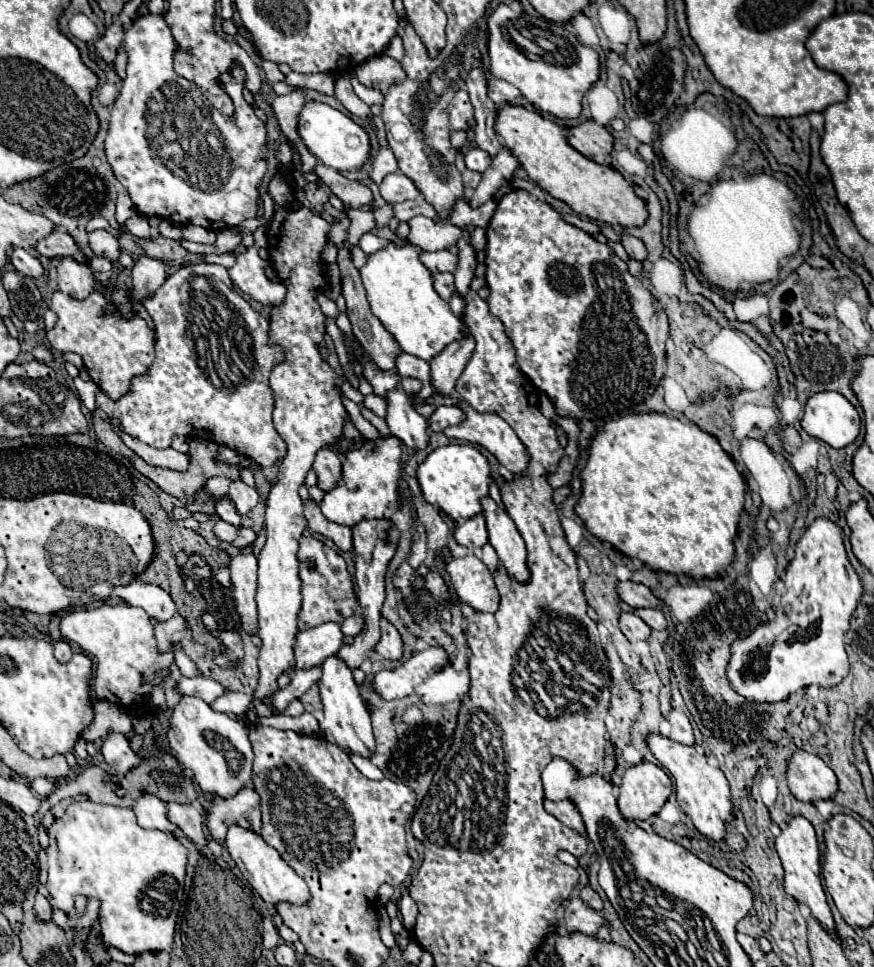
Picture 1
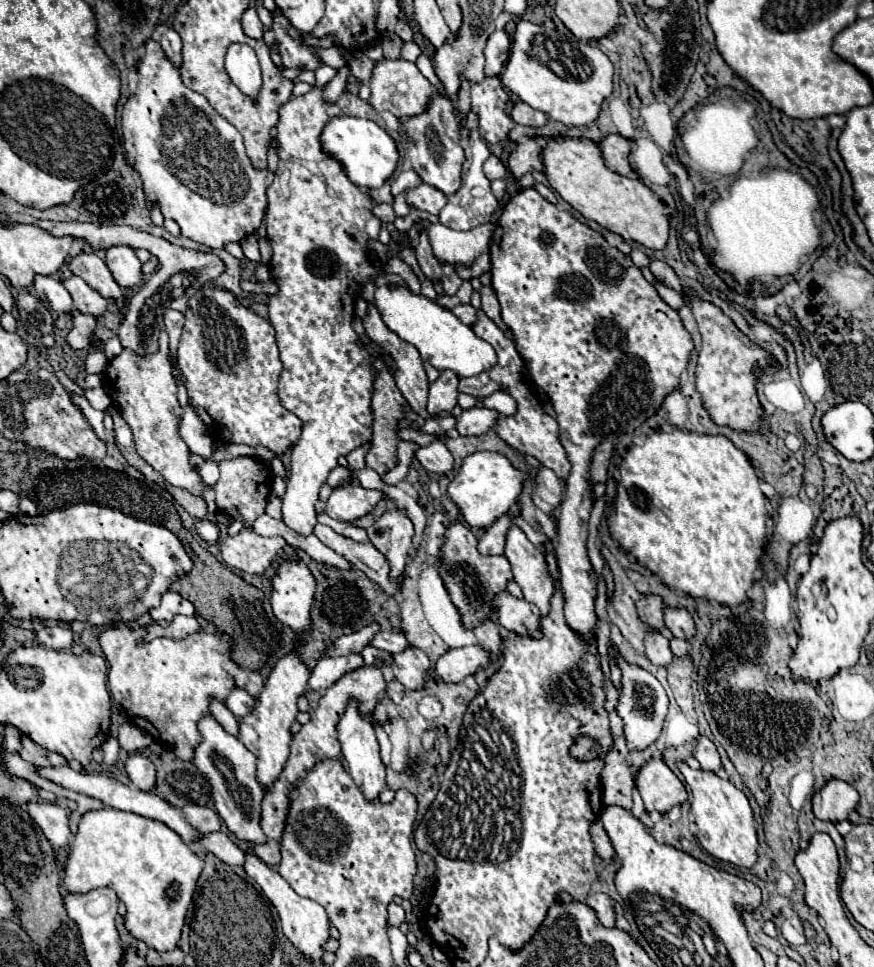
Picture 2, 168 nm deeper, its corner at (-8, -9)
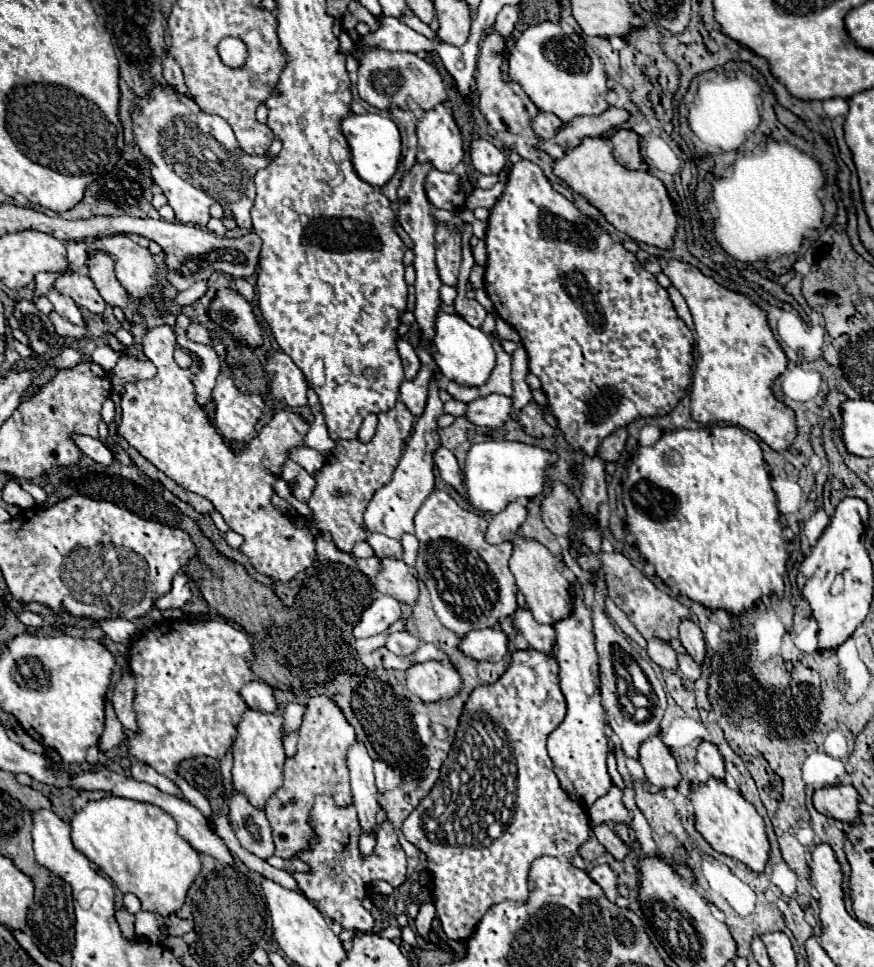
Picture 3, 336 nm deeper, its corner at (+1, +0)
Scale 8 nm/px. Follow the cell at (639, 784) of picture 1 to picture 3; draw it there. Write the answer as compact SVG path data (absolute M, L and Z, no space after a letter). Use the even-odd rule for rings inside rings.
M652 737L640 745L638 761L644 767L646 785L656 785L660 789L678 787L680 773L676 761L660 737Z

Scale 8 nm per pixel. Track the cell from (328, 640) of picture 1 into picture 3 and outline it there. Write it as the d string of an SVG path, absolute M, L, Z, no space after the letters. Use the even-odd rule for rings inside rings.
M382 595L364 611L362 619L354 627L354 637L372 637L384 633L394 621L400 619L400 605L394 597Z

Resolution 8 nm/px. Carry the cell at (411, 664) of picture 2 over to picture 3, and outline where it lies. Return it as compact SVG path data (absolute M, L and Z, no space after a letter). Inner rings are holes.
M438 661L412 663L406 669L406 687L422 701L438 701L452 697L460 689L460 675Z

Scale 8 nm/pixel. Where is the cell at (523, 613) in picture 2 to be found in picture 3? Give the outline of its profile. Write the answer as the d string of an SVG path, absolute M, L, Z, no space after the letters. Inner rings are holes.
M518 607L512 615L514 625L518 627L518 631L526 637L526 641L530 643L530 647L538 649L538 651L552 651L554 643L556 643L556 631L552 625L542 625L538 621L534 621L532 613L524 607Z

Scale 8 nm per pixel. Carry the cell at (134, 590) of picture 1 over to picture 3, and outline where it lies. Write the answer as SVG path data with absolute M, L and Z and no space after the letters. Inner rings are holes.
M178 573L178 575L174 577L174 581L172 581L172 589L170 589L166 595L158 597L154 605L156 605L160 611L184 607L184 603L192 597L190 585L192 585L192 579L190 579L186 573Z

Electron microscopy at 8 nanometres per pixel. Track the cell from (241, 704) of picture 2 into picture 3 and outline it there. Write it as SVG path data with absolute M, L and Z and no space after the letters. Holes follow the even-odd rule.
M250 681L240 689L240 697L250 709L258 711L274 711L276 709L276 699L272 695L272 687L266 685L264 681Z

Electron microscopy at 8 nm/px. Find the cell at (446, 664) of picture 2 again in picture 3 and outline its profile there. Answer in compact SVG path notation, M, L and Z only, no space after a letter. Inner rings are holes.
M498 627L470 631L460 637L458 649L474 661L500 661L506 653L506 635Z

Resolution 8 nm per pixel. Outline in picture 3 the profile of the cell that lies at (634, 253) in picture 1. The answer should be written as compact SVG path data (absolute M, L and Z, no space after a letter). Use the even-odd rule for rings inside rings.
M660 259L658 261L662 267L662 273L666 273L672 281L672 285L682 293L686 299L692 319L694 319L694 329L698 335L698 359L696 359L696 369L692 375L692 389L690 389L690 413L692 419L708 425L714 421L724 421L736 427L742 427L754 435L758 435L766 445L770 445L776 451L784 451L790 441L796 435L796 425L794 425L794 411L788 409L784 403L780 403L772 395L772 381L784 373L786 369L786 355L778 341L774 339L766 315L752 305L748 295L732 293L718 285L714 279L704 277L696 267L674 261L674 259Z

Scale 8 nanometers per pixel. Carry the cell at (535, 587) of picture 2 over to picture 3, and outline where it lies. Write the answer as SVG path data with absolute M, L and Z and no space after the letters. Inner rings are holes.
M516 535L512 539L514 551L510 557L510 573L516 579L516 587L518 591L524 595L528 609L532 611L534 619L538 623L546 623L552 625L564 617L570 615L572 611L572 597L570 597L570 583L564 577L564 563L554 557L544 545L540 545L538 541L524 537L524 535Z

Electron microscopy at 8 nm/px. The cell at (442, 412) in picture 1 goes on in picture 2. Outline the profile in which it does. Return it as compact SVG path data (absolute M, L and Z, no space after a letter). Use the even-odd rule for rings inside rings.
M473 406L469 410L463 410L463 414L457 418L455 428L461 436L481 436L495 426L497 418L499 414L495 410L489 410L485 406Z

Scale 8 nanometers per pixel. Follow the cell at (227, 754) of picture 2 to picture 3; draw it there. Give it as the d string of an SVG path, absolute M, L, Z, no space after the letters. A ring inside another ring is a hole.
M234 787L228 793L228 819L246 851L262 859L268 859L274 853L272 829L264 811L254 807L248 797Z

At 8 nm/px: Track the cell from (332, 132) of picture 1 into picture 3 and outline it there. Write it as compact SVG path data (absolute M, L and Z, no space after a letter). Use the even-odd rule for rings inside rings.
M350 113L348 117L342 119L340 131L344 133L350 145L352 165L358 177L372 187L382 187L394 175L398 161L400 161L400 131L396 123L376 113L364 113L364 115Z

